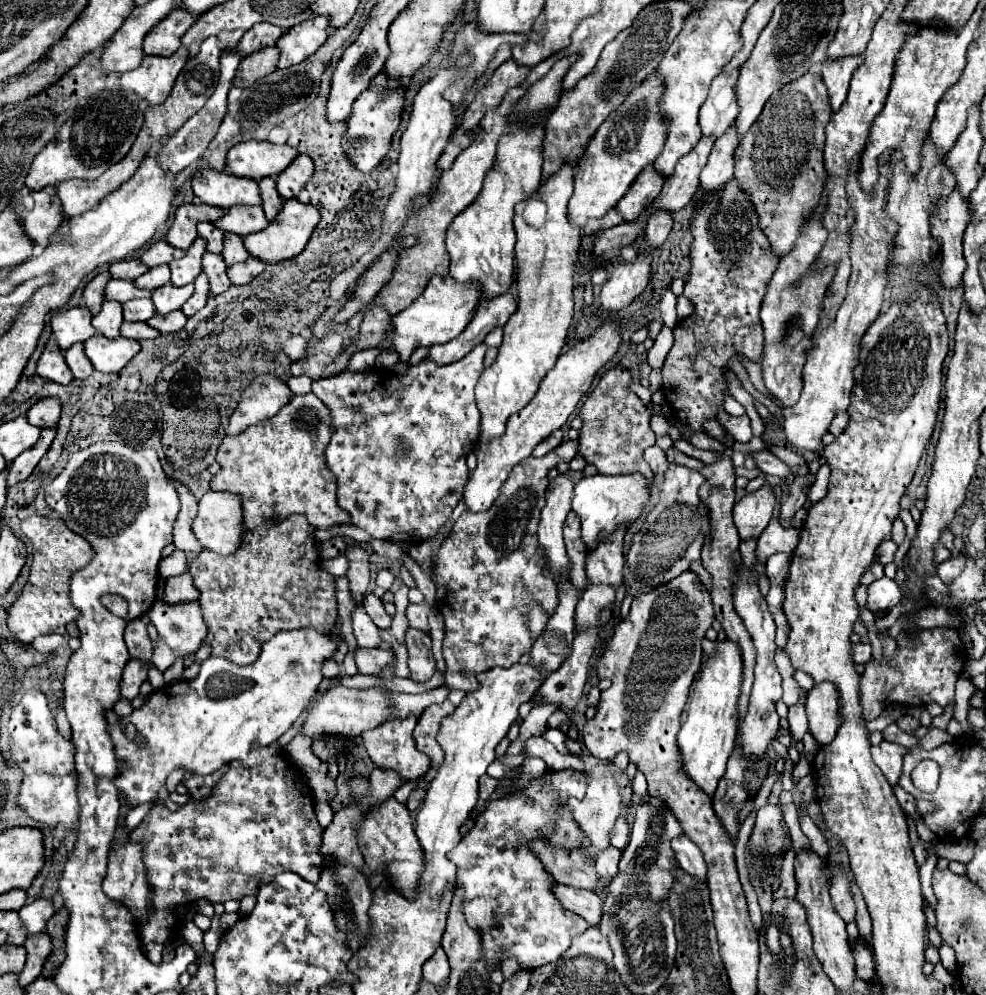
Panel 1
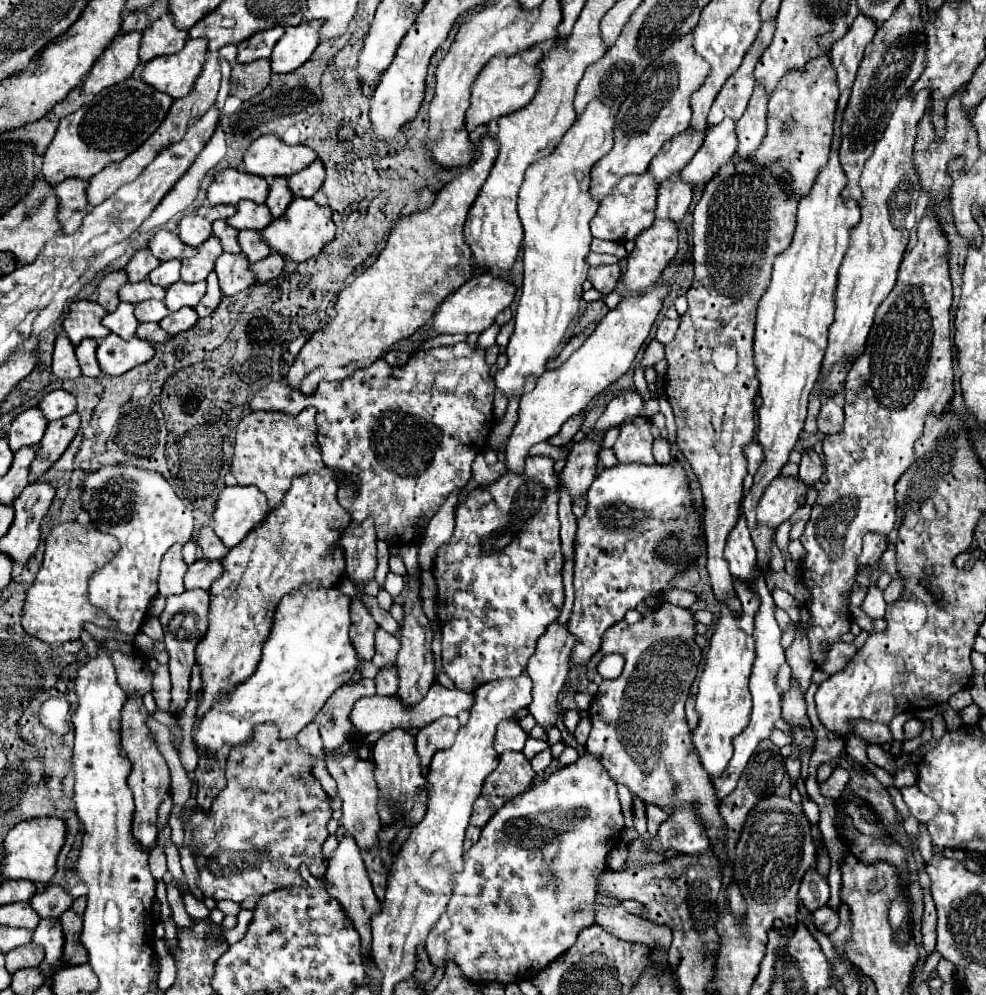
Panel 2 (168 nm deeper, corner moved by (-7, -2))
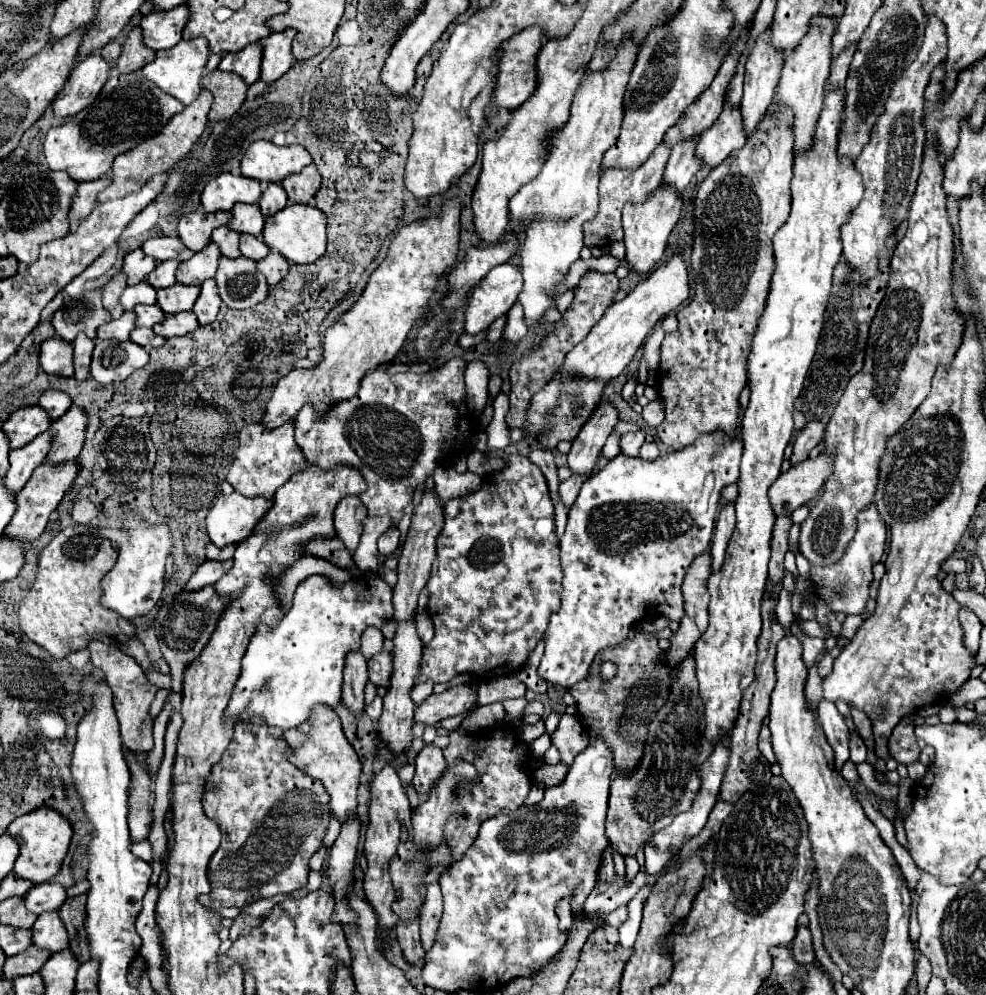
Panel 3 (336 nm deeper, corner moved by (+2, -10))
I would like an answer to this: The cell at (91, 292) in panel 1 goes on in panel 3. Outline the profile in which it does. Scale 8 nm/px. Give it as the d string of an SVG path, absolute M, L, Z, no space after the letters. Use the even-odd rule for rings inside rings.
M117 273L113 279L109 279L109 283L103 287L103 295L101 295L101 301L103 301L103 307L111 313L113 319L117 319L121 313L123 313L123 307L119 303L119 295L121 291L125 289L125 275L123 273Z

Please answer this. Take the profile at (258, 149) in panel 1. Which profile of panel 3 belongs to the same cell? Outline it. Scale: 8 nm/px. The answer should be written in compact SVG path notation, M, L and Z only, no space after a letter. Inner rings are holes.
M255 141L241 159L241 175L267 183L281 183L285 177L311 165L311 155L301 145L277 147L271 141Z

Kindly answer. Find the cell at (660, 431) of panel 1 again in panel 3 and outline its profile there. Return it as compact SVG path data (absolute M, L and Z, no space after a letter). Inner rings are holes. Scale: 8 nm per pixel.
M655 399L655 401L651 401L647 407L643 407L643 419L647 421L647 425L651 427L651 429L655 429L661 421L663 421L663 417L665 417L665 411L663 411L663 403L659 401L659 399Z

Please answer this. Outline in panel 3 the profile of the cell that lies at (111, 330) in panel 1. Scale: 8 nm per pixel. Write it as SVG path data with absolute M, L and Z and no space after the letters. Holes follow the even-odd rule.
M125 311L119 319L113 319L105 325L101 325L97 329L97 337L99 339L117 339L117 341L127 341L129 339L129 333L133 329L133 323L135 323L135 315L133 311Z

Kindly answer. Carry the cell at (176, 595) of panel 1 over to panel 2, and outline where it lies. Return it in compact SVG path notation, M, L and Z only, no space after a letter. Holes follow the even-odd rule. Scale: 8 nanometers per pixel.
M200 559L190 565L190 569L184 577L184 585L186 585L186 589L210 589L212 581L218 579L222 573L224 573L224 567L220 561Z

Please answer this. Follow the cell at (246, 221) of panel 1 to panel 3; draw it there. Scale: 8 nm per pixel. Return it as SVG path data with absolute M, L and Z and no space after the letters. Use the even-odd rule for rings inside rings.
M237 203L233 209L231 209L231 221L229 221L229 227L237 233L249 233L249 235L255 235L259 237L263 233L263 215L255 205L245 205L245 203Z

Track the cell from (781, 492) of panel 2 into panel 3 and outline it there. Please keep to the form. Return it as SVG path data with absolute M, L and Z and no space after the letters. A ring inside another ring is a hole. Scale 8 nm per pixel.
M823 453L817 459L805 459L805 463L793 465L787 473L781 473L767 493L775 515L791 515L797 507L815 499L829 475L831 459Z

